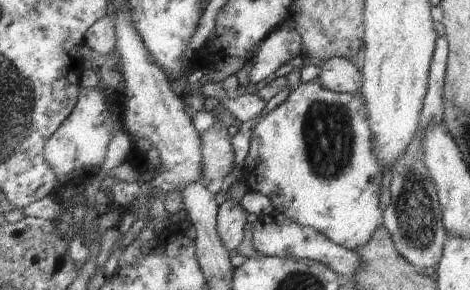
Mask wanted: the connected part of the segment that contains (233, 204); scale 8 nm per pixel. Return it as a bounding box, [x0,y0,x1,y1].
[217,199,248,248]

